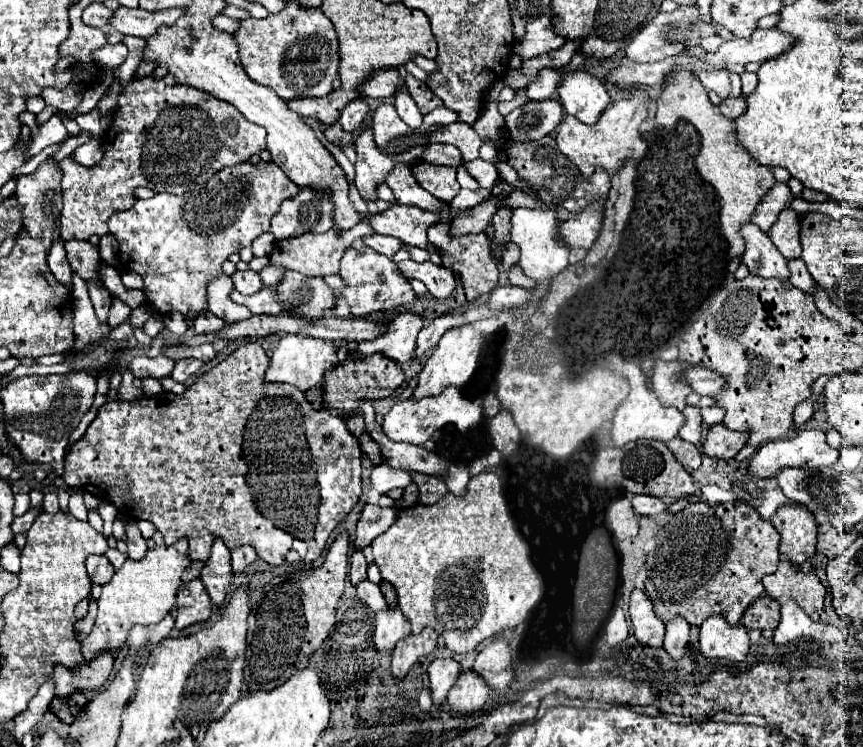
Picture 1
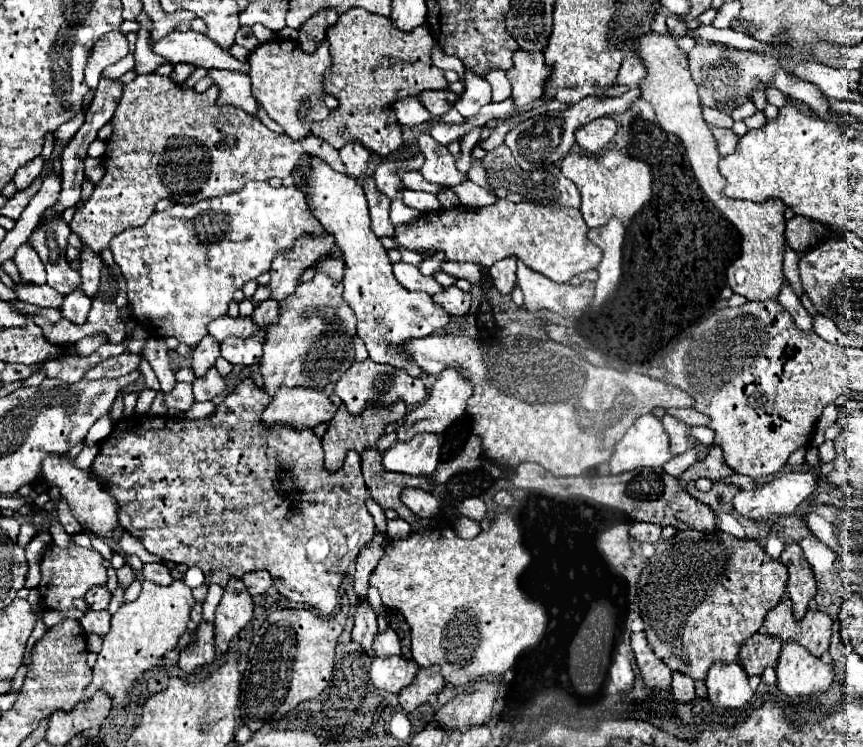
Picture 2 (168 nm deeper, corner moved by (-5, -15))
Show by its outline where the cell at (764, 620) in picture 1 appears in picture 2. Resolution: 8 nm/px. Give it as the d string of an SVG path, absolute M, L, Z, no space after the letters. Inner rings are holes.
M766 634L750 636L740 648L740 666L748 676L762 676L766 668L776 668L782 640L770 640Z

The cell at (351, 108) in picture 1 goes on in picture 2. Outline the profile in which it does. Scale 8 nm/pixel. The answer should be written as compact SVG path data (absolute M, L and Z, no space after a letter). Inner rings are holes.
M346 144L342 150L340 150L340 158L346 166L346 176L350 178L362 178L364 172L366 172L366 166L368 166L368 158L370 158L370 152L366 148L362 148L360 144Z

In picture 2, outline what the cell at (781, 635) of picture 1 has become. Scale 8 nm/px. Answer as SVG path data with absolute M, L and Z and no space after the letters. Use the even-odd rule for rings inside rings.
M784 644L778 666L778 688L790 698L810 698L826 692L832 684L832 666L824 660L814 660L796 644Z

